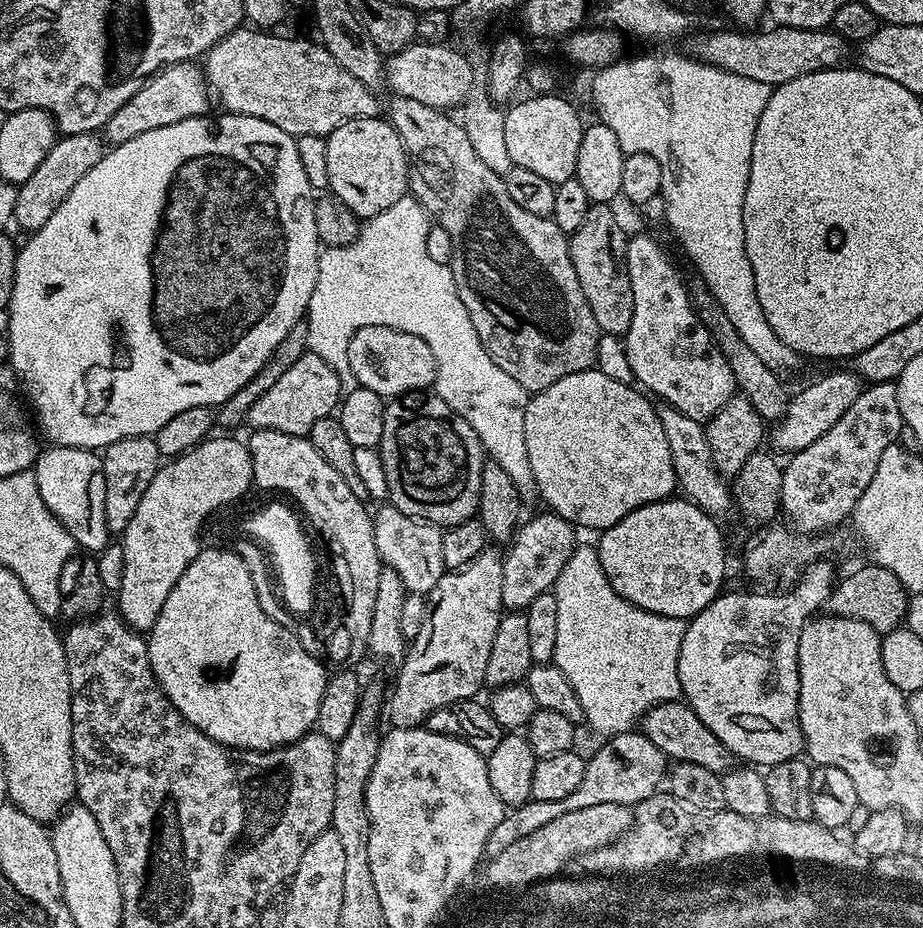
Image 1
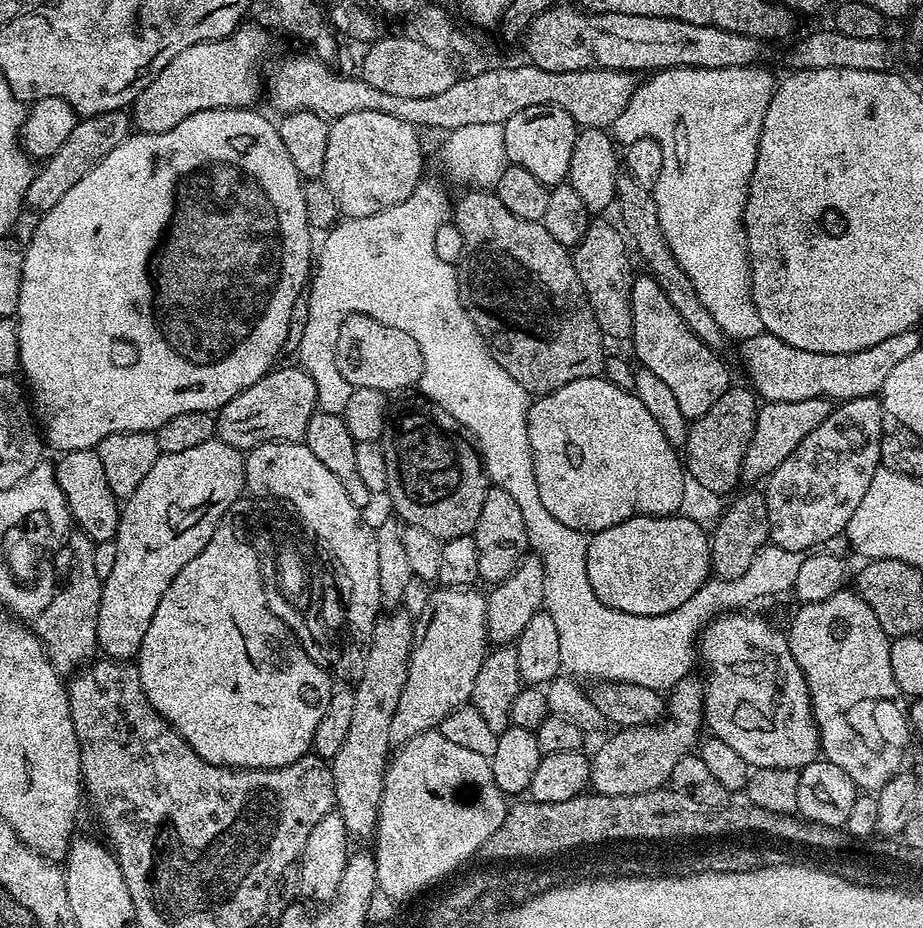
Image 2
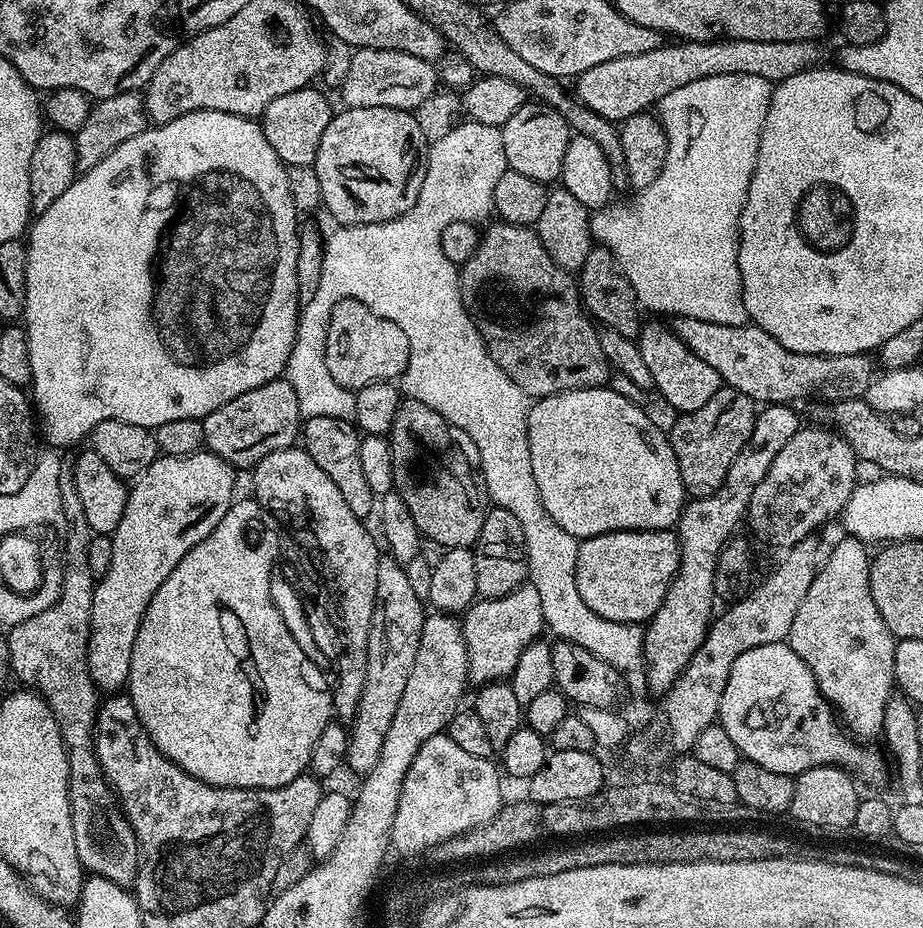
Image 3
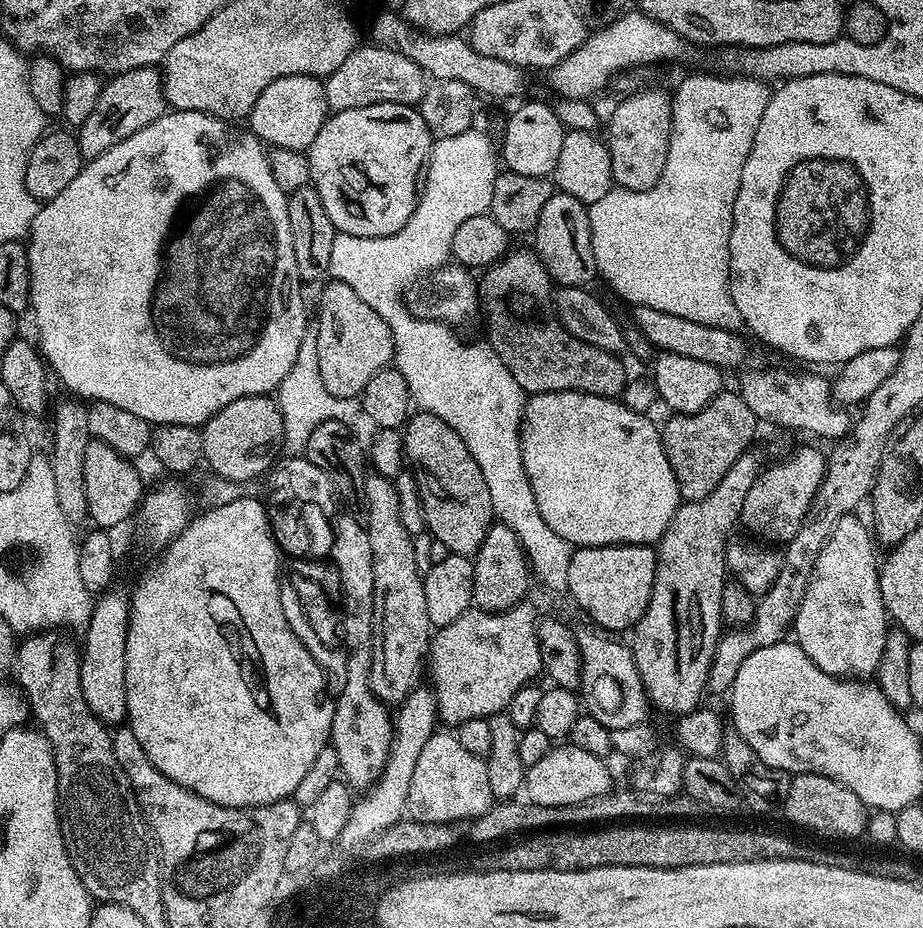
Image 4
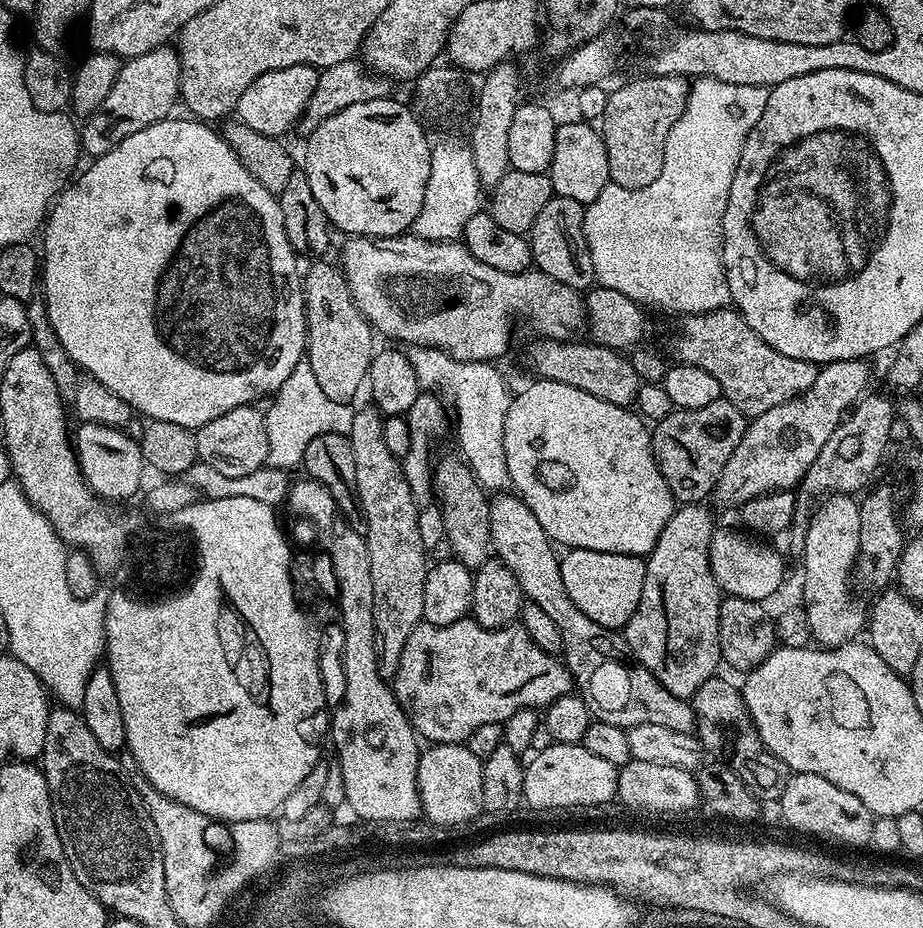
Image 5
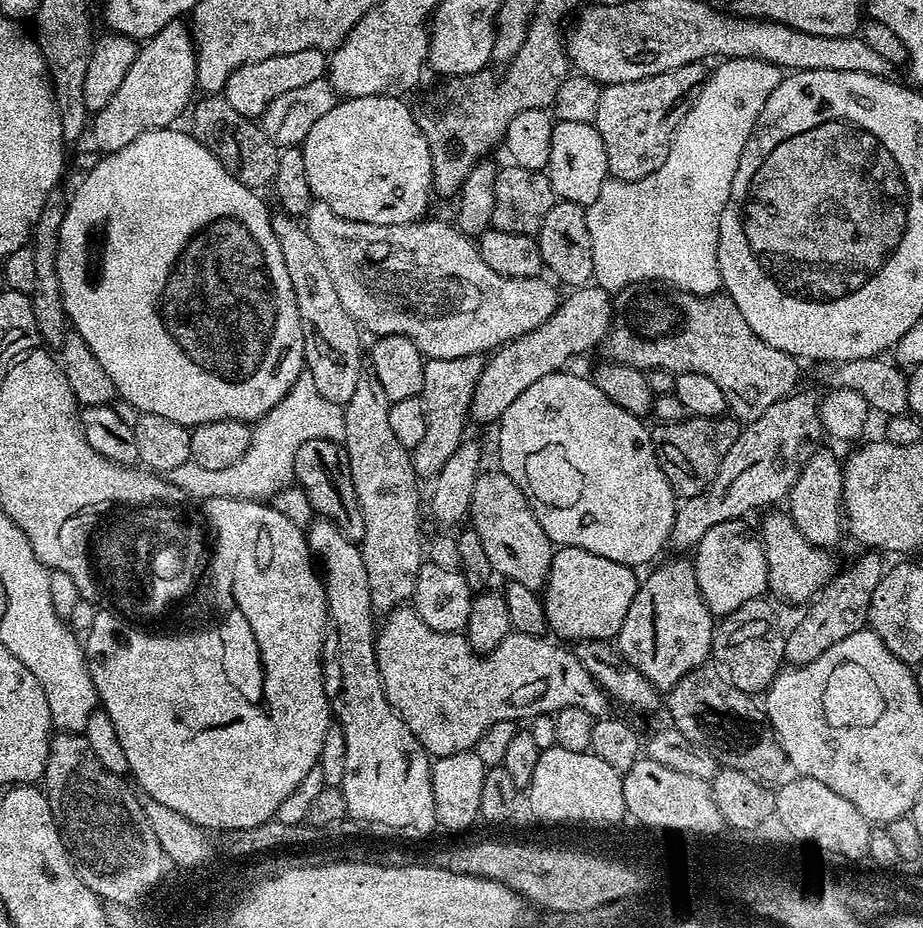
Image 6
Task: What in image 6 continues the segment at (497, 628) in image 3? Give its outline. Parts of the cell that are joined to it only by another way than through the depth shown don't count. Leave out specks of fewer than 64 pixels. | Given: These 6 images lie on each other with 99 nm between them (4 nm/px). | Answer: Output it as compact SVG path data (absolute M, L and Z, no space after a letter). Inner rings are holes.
M397 606L383 620L384 625L381 623L376 633L376 661L380 677L384 679L384 693L393 708L399 712L402 722L410 726L414 738L418 738L429 757L473 751L478 738L482 738L482 734L486 734L486 730L490 730L494 722L523 722L533 716L561 712L570 706L586 710L586 714L593 718L609 715L608 693L596 683L590 670L582 666L575 651L555 639L513 630L506 638L502 638L502 642L492 652L481 654L471 648L464 632L430 630L430 626L422 622L416 609L411 606Z

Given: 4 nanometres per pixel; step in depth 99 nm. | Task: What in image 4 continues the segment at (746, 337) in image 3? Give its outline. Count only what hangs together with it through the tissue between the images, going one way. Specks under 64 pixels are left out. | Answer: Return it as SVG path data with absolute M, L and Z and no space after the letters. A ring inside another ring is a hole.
M635 306L631 309L635 327L660 352L682 354L682 358L698 358L710 362L715 368L736 368L748 356L748 344L739 331L731 332L714 326L702 326L702 322L690 322L690 318L678 318L678 314L666 314L666 310L653 310L650 306Z

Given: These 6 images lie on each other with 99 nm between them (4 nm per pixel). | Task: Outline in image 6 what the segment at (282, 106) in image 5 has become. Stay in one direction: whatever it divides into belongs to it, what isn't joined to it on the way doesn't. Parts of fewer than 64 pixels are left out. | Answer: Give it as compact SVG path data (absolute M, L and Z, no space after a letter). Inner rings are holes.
M313 48L298 50L298 54L278 54L274 58L266 58L262 62L254 62L234 70L226 82L222 95L226 102L230 102L230 106L234 106L234 110L238 110L238 114L259 118L278 94L286 94L286 90L298 90L298 86L306 86L321 79L325 72L325 53Z

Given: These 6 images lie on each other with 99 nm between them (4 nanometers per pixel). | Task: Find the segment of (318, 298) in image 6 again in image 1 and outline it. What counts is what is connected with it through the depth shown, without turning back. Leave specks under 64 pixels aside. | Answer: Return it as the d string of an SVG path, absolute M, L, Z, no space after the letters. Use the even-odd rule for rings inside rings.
M362 326L350 338L348 347L348 365L353 381L366 390L374 390L385 398L395 398L405 394L416 394L428 390L436 383L438 369L436 359L414 334L406 334L390 326Z

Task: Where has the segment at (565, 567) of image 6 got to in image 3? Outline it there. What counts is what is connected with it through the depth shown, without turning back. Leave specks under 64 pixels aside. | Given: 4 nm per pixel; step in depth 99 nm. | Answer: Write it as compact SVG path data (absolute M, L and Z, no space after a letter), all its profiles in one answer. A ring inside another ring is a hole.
M675 531L607 532L597 536L585 536L578 546L576 563L578 594L582 594L582 602L586 602L586 606L590 606L594 614L602 614L602 618L610 622L643 625L651 620L658 606L662 606L678 569L680 569L680 541Z

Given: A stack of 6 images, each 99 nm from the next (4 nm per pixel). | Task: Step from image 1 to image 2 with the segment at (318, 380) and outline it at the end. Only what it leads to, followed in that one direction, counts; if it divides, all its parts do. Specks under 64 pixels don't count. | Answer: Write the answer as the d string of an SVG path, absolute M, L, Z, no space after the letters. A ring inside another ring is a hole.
M299 366L280 367L273 367L271 372L254 382L254 386L230 398L230 402L223 404L215 413L216 436L223 444L247 450L271 440L303 441L306 426L310 426L310 418L317 411L314 378Z

